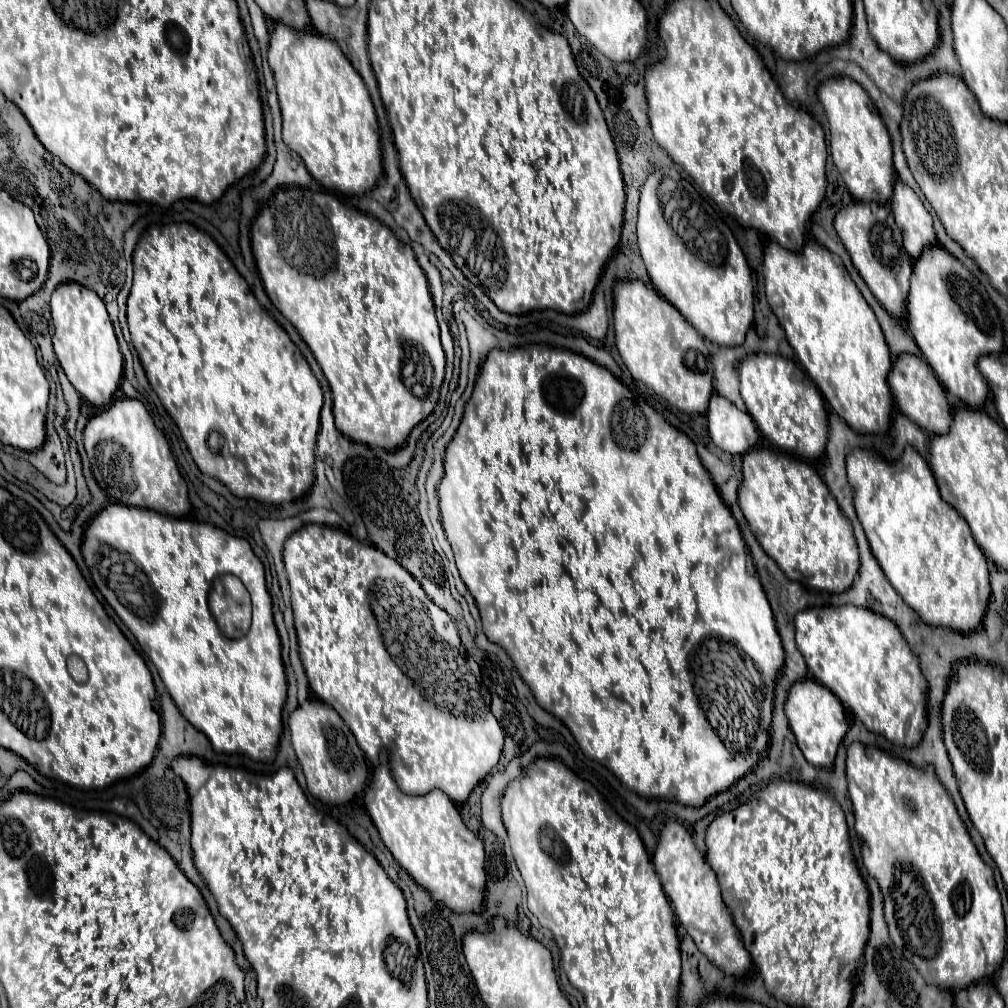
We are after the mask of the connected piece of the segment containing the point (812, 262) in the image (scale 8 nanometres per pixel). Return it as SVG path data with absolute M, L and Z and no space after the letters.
M807 239L803 251L799 253L791 253L777 241L769 241L763 255L763 277L767 301L777 315L779 325L785 329L789 345L795 349L801 367L819 387L829 407L859 433L885 433L889 429L891 415L891 391L887 387L891 355L873 309L867 305L861 291L849 277L841 257L833 255L815 239Z

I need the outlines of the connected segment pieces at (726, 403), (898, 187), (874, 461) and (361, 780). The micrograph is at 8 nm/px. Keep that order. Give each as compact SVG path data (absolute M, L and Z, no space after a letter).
M713 393L709 401L707 421L713 443L731 455L743 455L759 439L759 431L751 415L739 411L729 399L719 393Z
M895 179L895 185L893 185L891 211L893 211L897 227L903 233L903 245L913 259L927 245L937 243L933 219L931 219L929 211L925 209L925 205L917 197L917 193L901 179Z
M907 447L895 463L885 461L873 449L855 449L847 455L847 475L855 493L855 511L871 551L903 601L931 625L951 627L963 633L977 629L991 595L987 561L981 547L975 543L967 521L941 499L927 461L913 447Z
M307 699L289 715L289 727L293 749L303 767L307 789L313 797L329 805L341 805L363 791L369 779L367 759L359 749L351 729L329 705L319 699Z

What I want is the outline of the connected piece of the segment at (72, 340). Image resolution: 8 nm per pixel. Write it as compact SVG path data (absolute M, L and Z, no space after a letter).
M63 283L51 295L51 315L55 325L53 347L67 379L91 405L109 405L123 375L123 355L105 303L79 283Z

